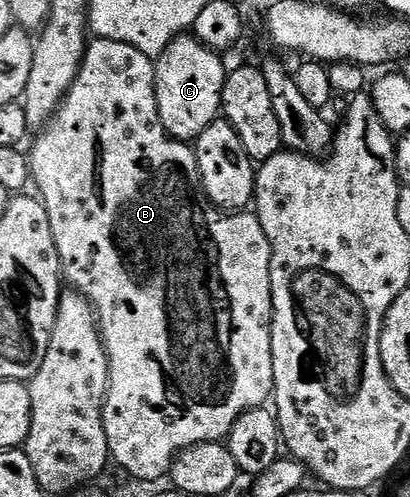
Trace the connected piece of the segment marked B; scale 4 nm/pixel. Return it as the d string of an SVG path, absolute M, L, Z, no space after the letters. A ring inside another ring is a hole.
M95 38L95 39L92 39L92 40L91 40L91 41L90 41L90 43L88 43L88 46L87 46L87 52L86 52L86 54L84 54L84 55L83 55L83 64L82 64L82 66L81 66L81 67L79 67L79 73L78 73L78 74L77 74L77 78L76 78L76 79L75 79L75 81L74 81L74 82L73 82L73 86L72 86L72 87L71 87L71 89L69 89L69 90L68 90L68 91L67 91L67 97L65 97L65 99L63 99L63 102L62 102L62 104L60 104L60 105L59 105L59 108L58 108L58 109L57 109L57 110L56 110L56 111L55 111L55 114L54 114L54 116L52 116L52 117L51 117L51 119L50 119L50 120L48 120L48 121L47 121L47 123L46 123L46 124L44 124L44 125L42 125L42 128L41 128L41 131L40 131L40 132L43 132L43 133L41 133L41 134L40 134L40 136L39 136L39 137L37 137L37 136L38 136L38 135L36 135L36 136L35 136L35 137L34 137L34 140L35 140L35 139L36 139L36 140L35 140L35 145L33 145L33 144L34 144L34 140L33 140L33 143L32 143L32 144L31 144L31 145L30 145L30 148L29 148L29 159L30 159L30 162L31 162L31 178L32 178L32 181L33 181L33 184L34 184L34 187L36 187L36 186L37 186L37 187L39 187L39 192L40 192L40 193L39 193L39 192L38 192L38 195L39 195L39 196L40 196L40 197L41 197L41 199L42 199L42 201L43 201L43 205L44 205L44 206L45 206L45 210L46 210L46 211L47 211L47 213L48 213L48 214L49 214L49 226L50 226L50 227L51 227L51 229L52 229L52 230L53 230L53 242L54 242L54 243L55 243L55 245L56 245L56 246L57 246L57 254L58 254L58 255L59 255L59 267L60 267L60 269L61 269L61 272L62 272L62 275L63 275L63 276L64 276L64 277L66 277L66 279L67 279L67 276L68 276L68 278L69 278L69 279L71 279L71 280L75 280L75 284L73 284L73 288L74 288L74 291L76 291L76 292L80 292L80 294L81 294L81 295L83 295L83 297L84 297L84 298L86 298L86 299L87 299L87 300L88 300L88 302L89 302L89 303L90 303L90 304L91 304L91 307L92 307L92 308L94 308L94 309L95 309L95 314L96 314L96 317L97 317L97 319L98 319L98 321L99 321L99 334L100 334L100 336L102 336L102 338L103 338L103 348L104 348L104 350L106 350L106 352L107 352L107 361L108 361L108 362L109 362L109 382L108 382L108 383L107 383L107 397L106 397L106 398L105 398L105 402L104 402L104 403L103 403L103 425L104 425L104 426L105 426L105 438L106 438L106 439L107 439L107 441L108 441L108 442L109 442L109 450L110 450L110 451L111 451L111 460L112 460L112 461L114 461L114 463L116 463L116 462L117 462L117 463L119 463L119 464L120 464L120 466L121 466L121 467L123 467L123 468L124 468L124 470L125 470L125 471L127 471L127 472L125 472L125 473L126 473L126 475L127 475L127 476L128 476L128 477L130 477L130 479L133 479L133 480L143 480L143 479L158 479L158 478L160 478L160 477L161 477L161 476L162 476L162 475L165 475L165 474L167 474L167 473L170 473L170 471L171 471L171 466L172 466L172 464L174 464L174 463L175 463L175 458L176 458L176 456L178 456L178 455L179 455L179 453L181 453L181 452L184 452L184 450L186 450L186 449L187 449L187 448L192 448L192 447L193 447L193 446L197 446L197 445L198 445L198 444L218 444L218 443L220 443L220 442L223 442L223 441L226 441L226 439L227 439L227 437L228 437L228 436L230 436L230 435L231 435L231 431L232 431L232 430L233 430L233 426L234 426L234 425L235 425L235 423L236 423L236 422L237 422L237 418L241 418L241 414L245 414L245 413L246 413L246 412L248 412L248 411L249 411L249 410L253 410L253 409L254 409L254 408L261 408L261 407L264 407L264 405L266 405L266 404L267 404L267 403L268 403L268 401L270 401L270 400L271 400L271 399L272 399L272 396L273 396L273 393L274 393L274 390L275 390L275 383L274 383L274 382L273 382L273 346L272 346L272 345L271 345L271 247L270 247L270 246L269 246L269 242L268 242L268 241L267 241L267 239L266 239L266 238L265 238L265 230L261 230L261 222L260 222L260 221L259 221L259 217L258 217L258 216L256 216L256 215L254 215L254 214L252 214L252 213L251 213L251 212L250 212L250 211L247 211L247 210L235 210L235 211L232 211L232 212L230 212L230 211L227 211L227 210L224 210L224 209L221 209L221 208L217 208L217 207L215 207L215 205L214 205L214 204L212 204L212 202L211 202L211 200L210 200L210 199L209 199L209 198L208 198L208 196L207 196L207 191L206 191L206 190L205 190L205 189L203 189L203 179L202 179L202 178L201 178L201 174L200 174L200 173L199 173L199 163L198 163L198 162L197 162L197 158L196 158L196 157L195 157L195 149L194 149L194 147L192 147L192 145L191 145L191 144L190 144L190 143L187 143L187 142L184 142L184 141L181 141L181 140L174 140L174 139L173 139L173 137L171 137L171 135L170 135L170 134L168 134L168 133L167 133L167 131L166 131L166 130L165 130L165 126L164 126L164 125L163 125L163 123L162 123L162 122L161 122L161 118L160 118L160 117L159 117L159 111L158 111L158 110L157 110L157 94L156 94L156 93L155 93L155 60L154 60L154 59L152 59L152 57L150 57L150 56L146 56L146 55L145 55L145 54L141 54L141 50L137 50L137 49L136 49L136 48L134 48L134 47L133 47L133 46L125 46L125 42L113 42L113 41L112 41L112 40L101 40L101 39L98 39L98 38Z

